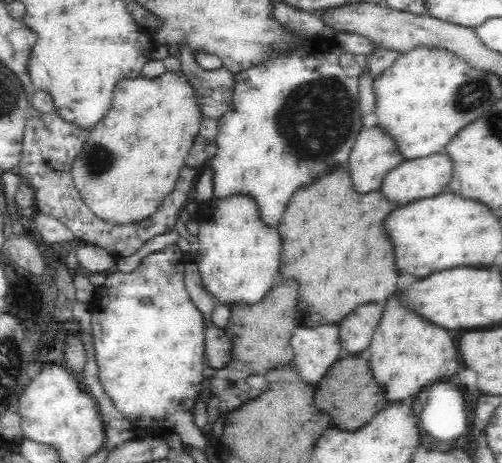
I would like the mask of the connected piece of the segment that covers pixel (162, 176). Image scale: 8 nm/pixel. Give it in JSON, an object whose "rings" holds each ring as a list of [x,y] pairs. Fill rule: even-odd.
{"rings":[[[166,73],[157,81],[151,81],[140,77],[136,80],[123,80],[121,83],[117,84],[109,112],[105,114],[105,118],[101,120],[101,123],[97,123],[96,128],[89,132],[89,138],[87,138],[87,141],[83,144],[83,148],[79,149],[79,152],[75,155],[75,158],[73,158],[70,168],[73,184],[79,196],[82,198],[82,201],[85,202],[85,207],[95,216],[95,219],[109,224],[111,227],[125,228],[144,223],[145,220],[149,220],[149,218],[161,208],[164,201],[170,196],[170,193],[173,192],[176,182],[180,178],[181,169],[185,168],[185,158],[192,147],[195,136],[198,136],[201,114],[194,104],[193,91],[191,91],[189,84],[185,83],[183,74],[179,77],[175,77],[175,75]]]}

